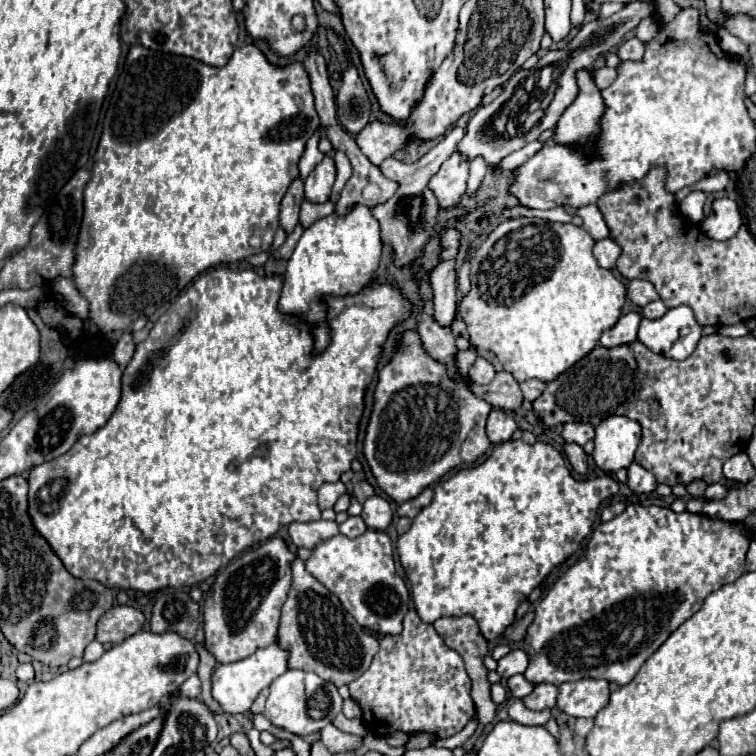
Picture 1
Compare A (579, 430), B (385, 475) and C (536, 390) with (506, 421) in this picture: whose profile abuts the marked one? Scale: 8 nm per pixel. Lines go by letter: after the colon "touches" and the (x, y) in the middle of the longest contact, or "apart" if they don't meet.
A: apart
B: touches (485, 427)
C: apart

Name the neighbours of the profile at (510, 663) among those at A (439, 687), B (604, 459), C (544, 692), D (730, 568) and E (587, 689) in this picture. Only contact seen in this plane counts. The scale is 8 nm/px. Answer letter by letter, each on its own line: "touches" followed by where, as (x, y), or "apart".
A: apart
B: apart
C: apart
D: touches (527, 656)
E: apart

